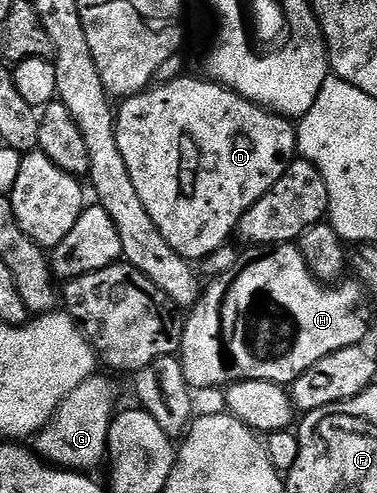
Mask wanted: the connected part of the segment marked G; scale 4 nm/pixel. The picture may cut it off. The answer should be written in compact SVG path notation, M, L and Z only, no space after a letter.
M91 376L84 380L84 384L80 384L73 390L60 405L51 418L50 423L39 430L32 442L33 453L37 454L43 462L59 469L73 470L75 472L94 472L108 454L110 444L110 426L116 417L116 409L114 405L118 402L118 394L114 391L114 386L106 378L98 378L99 376Z

